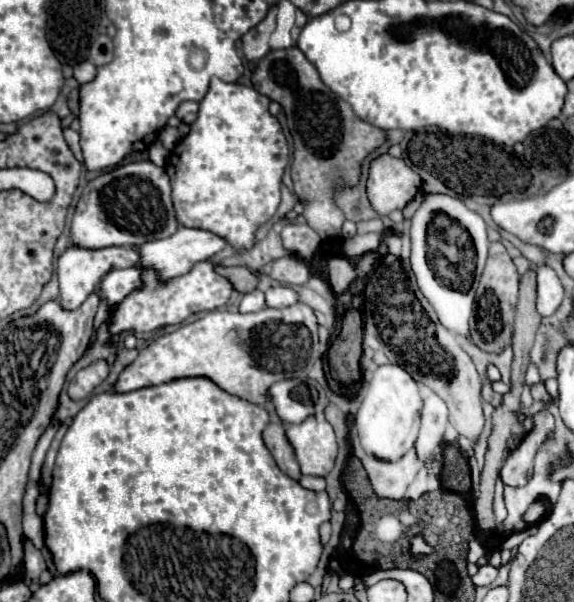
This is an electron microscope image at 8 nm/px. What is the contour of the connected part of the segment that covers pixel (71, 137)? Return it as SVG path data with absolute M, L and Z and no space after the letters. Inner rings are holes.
M66 128L66 130L64 130L64 140L66 140L66 142L68 142L68 146L72 148L74 156L82 162L84 158L82 158L82 152L80 152L80 142L78 142L78 140L80 140L80 136L78 136L78 132L74 132L72 128Z

